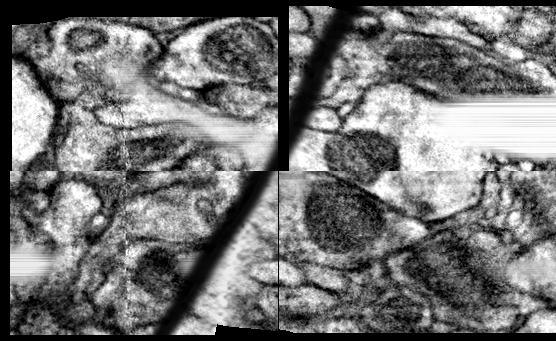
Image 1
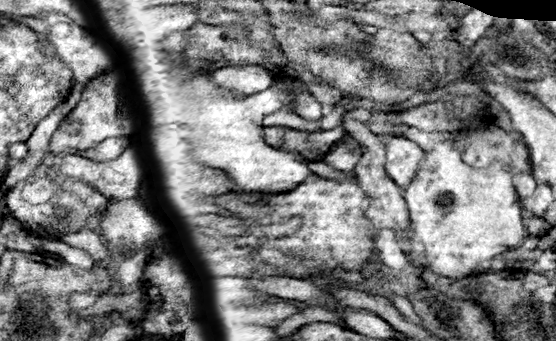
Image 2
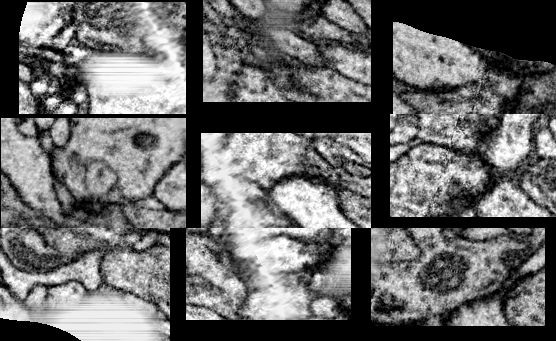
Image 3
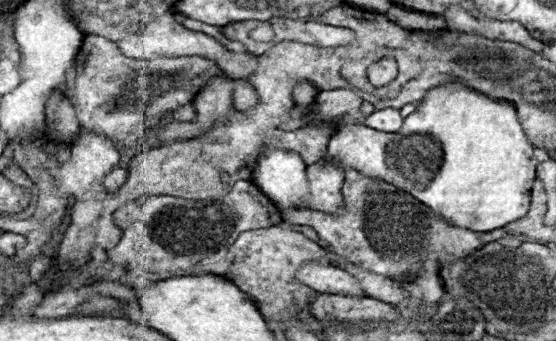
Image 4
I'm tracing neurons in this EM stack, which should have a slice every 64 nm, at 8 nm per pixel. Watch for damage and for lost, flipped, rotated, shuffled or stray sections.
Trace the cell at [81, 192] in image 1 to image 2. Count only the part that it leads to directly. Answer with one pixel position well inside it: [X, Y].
[119, 177]

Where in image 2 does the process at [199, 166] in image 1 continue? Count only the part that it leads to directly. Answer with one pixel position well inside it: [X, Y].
[247, 80]

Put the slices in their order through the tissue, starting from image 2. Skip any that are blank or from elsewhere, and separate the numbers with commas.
2, 3, 4, 1

